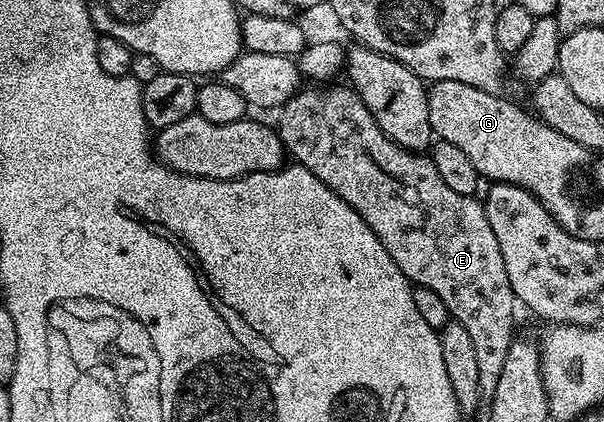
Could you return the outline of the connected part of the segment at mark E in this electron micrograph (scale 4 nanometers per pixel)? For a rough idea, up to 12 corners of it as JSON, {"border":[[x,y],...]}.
{"border":[[352,86],[281,104],[286,152],[471,333],[492,400],[513,296],[480,198]]}

